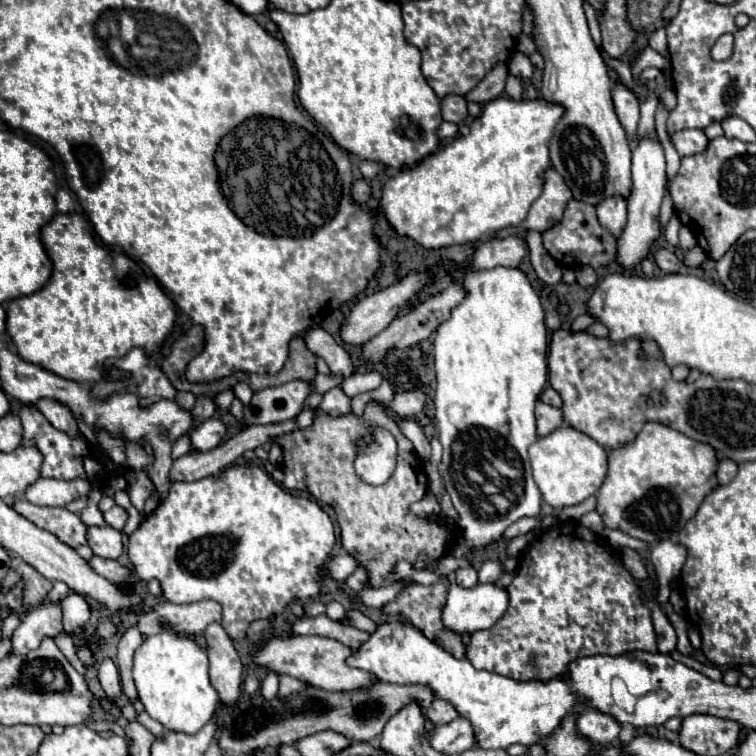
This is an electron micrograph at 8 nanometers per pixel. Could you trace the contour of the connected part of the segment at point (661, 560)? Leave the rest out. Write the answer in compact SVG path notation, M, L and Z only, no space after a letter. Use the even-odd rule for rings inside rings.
M661 540L651 548L651 562L657 570L657 580L659 580L659 590L657 590L657 602L663 606L669 600L669 582L679 576L681 566L685 564L685 548L671 542L671 540Z

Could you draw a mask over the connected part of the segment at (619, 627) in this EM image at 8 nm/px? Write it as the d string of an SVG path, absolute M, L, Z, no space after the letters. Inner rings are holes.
M559 522L555 528L549 528L543 538L531 544L521 556L515 578L507 586L509 606L505 614L495 622L493 628L471 634L467 660L477 670L503 674L515 680L549 680L553 676L565 674L567 664L581 656L615 656L633 650L657 652L651 610L643 602L643 598L653 600L653 592L653 580L633 578L625 568L621 554L607 540L579 522ZM531 652L537 654L535 660L529 658Z

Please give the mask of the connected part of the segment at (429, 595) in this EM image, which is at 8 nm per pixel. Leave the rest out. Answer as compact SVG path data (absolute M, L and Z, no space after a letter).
M447 578L439 580L437 584L433 586L421 586L421 584L407 584L403 588L403 592L399 594L399 598L395 602L389 602L383 606L383 610L387 614L401 614L405 616L413 626L417 626L419 630L425 632L425 638L429 640L437 640L439 646L445 646L445 650L449 650L449 654L453 654L455 658L463 658L465 656L465 648L463 648L463 642L461 642L461 636L455 634L455 632L449 632L443 628L441 624L441 610L445 606L445 600L447 600L447 588L449 588L449 582Z

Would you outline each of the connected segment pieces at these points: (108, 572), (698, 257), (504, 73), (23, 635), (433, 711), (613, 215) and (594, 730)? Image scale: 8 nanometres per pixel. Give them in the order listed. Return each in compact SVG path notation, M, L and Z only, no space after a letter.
M95 556L95 558L89 560L89 564L97 574L101 574L107 580L113 580L117 584L129 582L129 578L131 578L131 570L127 566L123 566L121 562L117 562L117 560L105 560L105 558Z
M691 248L685 252L685 264L687 266L699 266L705 260L705 252L701 248Z
M499 62L491 68L491 72L465 96L467 100L475 100L479 104L487 104L493 98L499 98L505 92L505 82L507 82L509 70L505 62Z
M55 582L49 596L43 600L43 606L31 612L11 636L13 650L11 654L27 654L29 650L39 648L43 636L57 636L61 632L61 608L59 600L71 592L65 582Z
M437 698L431 708L427 710L427 718L431 718L435 724L449 724L453 718L457 718L457 710L453 710L453 706L449 706L449 702L441 702L441 698Z
M605 198L605 202L597 204L597 216L599 222L613 234L619 236L625 222L627 222L627 208L625 208L625 198Z
M583 710L577 718L577 732L579 736L587 738L595 746L607 746L617 742L621 726L615 722L615 718L601 714L599 710Z

